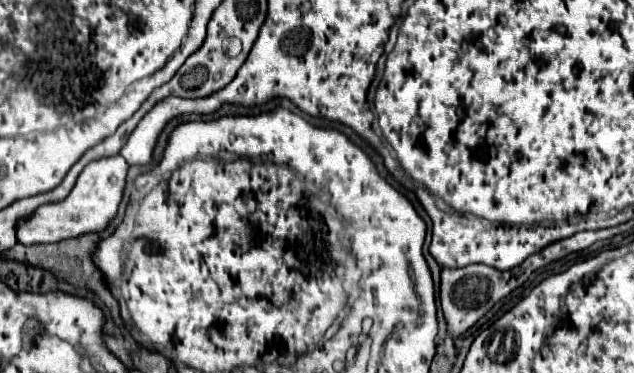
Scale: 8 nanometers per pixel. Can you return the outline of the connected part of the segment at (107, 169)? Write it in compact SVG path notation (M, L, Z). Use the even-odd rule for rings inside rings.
M120 155L90 161L64 201L52 205L46 203L44 207L38 207L28 219L20 219L20 223L16 223L18 243L22 245L58 243L62 239L102 231L108 225L108 221L116 217L126 183L126 171L128 171L128 163Z

